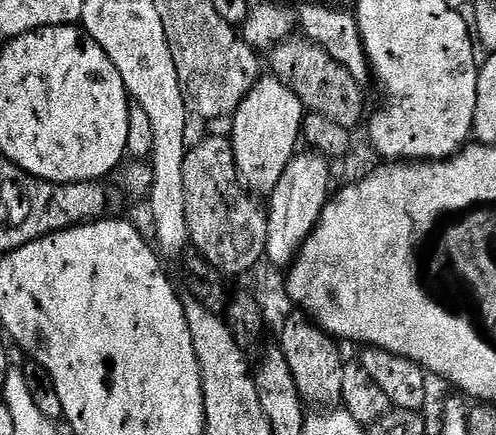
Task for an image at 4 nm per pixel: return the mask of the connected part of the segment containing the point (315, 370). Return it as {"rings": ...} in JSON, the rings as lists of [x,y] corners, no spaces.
{"rings":[[[305,314],[289,316],[281,328],[279,346],[287,358],[287,366],[291,366],[291,374],[295,378],[295,386],[299,390],[302,401],[306,405],[329,406],[340,401],[343,394],[343,370],[347,363],[341,357],[338,341]]]}

